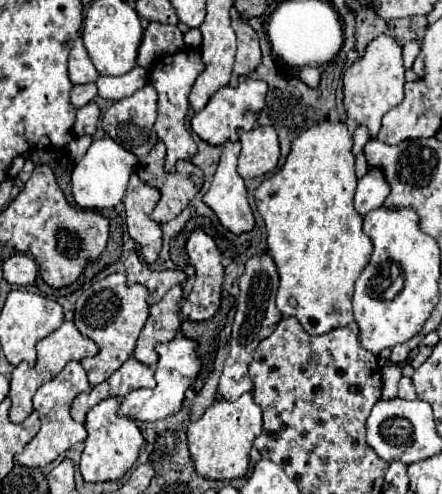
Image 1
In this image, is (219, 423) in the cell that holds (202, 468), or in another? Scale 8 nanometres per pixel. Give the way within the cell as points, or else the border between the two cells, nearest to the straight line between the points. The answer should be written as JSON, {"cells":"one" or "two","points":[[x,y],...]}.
{"cells":"one","points":[[204,442]]}

